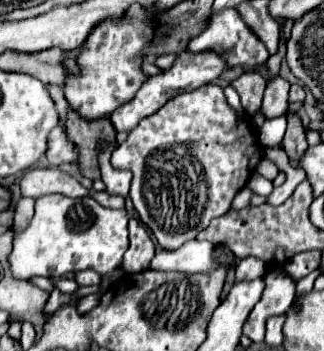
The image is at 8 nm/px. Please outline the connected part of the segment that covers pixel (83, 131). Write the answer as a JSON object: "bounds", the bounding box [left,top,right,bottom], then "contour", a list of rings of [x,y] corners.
{"bounds":[64,107,116,181],"contour":[[[70,107],[64,127],[68,139],[76,145],[76,163],[80,173],[92,181],[100,179],[100,169],[96,161],[96,141],[104,139],[108,143],[114,143],[116,129],[110,121],[110,115],[104,115],[100,119],[84,119]]]}

